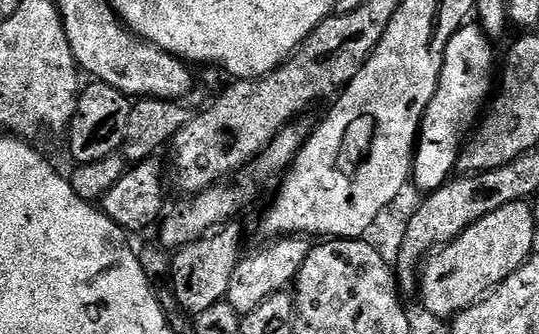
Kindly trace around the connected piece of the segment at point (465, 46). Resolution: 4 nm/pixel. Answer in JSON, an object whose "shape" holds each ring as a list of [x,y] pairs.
{"shape":[[[478,25],[460,27],[447,42],[439,87],[423,114],[419,138],[415,144],[415,158],[411,161],[413,183],[416,183],[423,193],[436,191],[452,178],[464,142],[485,110],[485,104],[493,91],[491,70],[495,67],[495,55],[491,52],[491,43],[492,40]]]}

